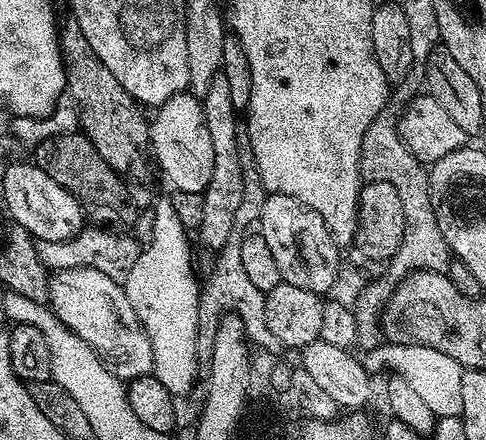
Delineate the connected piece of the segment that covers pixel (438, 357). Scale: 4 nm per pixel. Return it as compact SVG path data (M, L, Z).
M385 343L378 345L367 357L364 364L367 370L394 369L397 376L405 377L412 383L412 387L420 394L420 399L432 407L435 418L462 417L464 407L464 383L462 382L464 370L452 355L444 355L444 351L436 351L432 347L420 347L419 345L400 345L397 343Z

